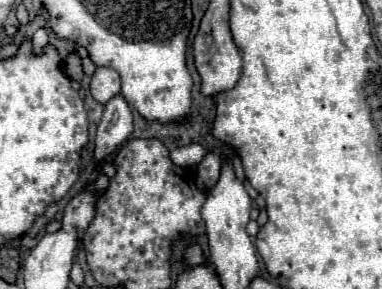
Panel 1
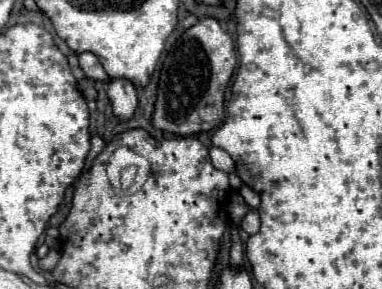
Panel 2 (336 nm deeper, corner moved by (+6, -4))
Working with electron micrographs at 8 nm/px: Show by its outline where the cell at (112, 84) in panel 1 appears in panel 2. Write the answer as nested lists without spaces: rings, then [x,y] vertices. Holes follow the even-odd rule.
[[[91,52],[79,54],[79,66],[81,66],[81,70],[85,72],[85,76],[91,78],[91,80],[109,80],[109,76],[107,76],[107,72],[103,70],[101,62],[99,62],[97,56],[91,54]]]

